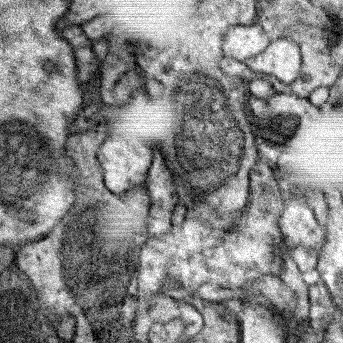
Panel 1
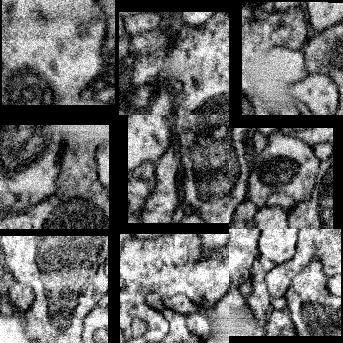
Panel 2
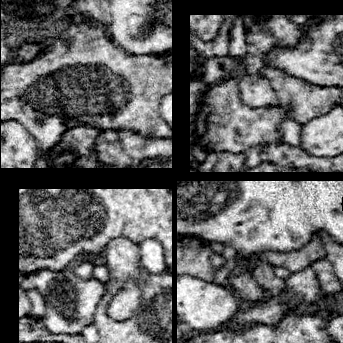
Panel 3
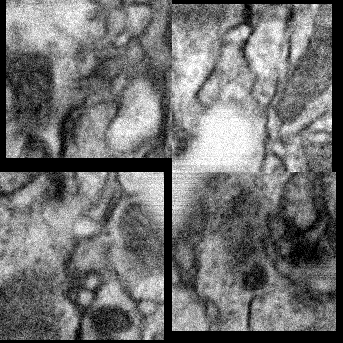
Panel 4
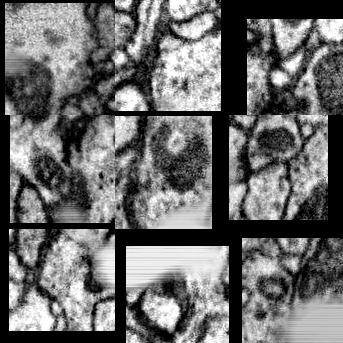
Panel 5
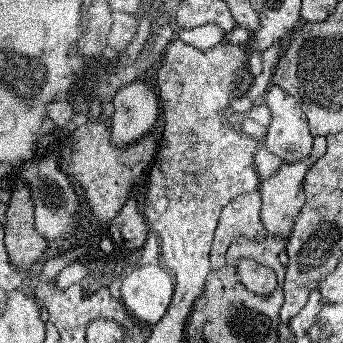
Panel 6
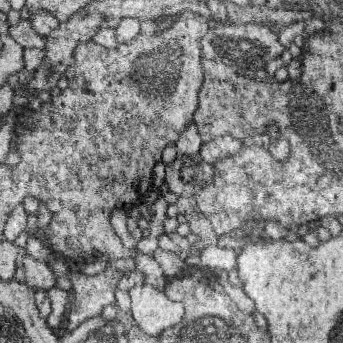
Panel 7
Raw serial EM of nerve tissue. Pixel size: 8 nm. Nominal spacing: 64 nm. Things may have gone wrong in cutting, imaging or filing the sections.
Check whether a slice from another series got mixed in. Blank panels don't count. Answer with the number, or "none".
7

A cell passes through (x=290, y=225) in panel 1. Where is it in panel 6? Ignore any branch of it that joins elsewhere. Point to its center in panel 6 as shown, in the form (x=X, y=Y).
(x=283, y=196)

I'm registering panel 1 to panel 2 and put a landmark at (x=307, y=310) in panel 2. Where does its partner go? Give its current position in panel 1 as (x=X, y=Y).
(x=342, y=277)

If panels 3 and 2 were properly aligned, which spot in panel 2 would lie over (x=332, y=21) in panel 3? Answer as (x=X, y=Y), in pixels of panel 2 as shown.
(x=184, y=196)

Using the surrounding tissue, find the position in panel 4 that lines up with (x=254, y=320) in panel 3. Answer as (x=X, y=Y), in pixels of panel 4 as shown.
(x=165, y=75)

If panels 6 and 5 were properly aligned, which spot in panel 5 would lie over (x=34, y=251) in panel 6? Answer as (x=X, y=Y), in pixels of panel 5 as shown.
(x=43, y=239)

